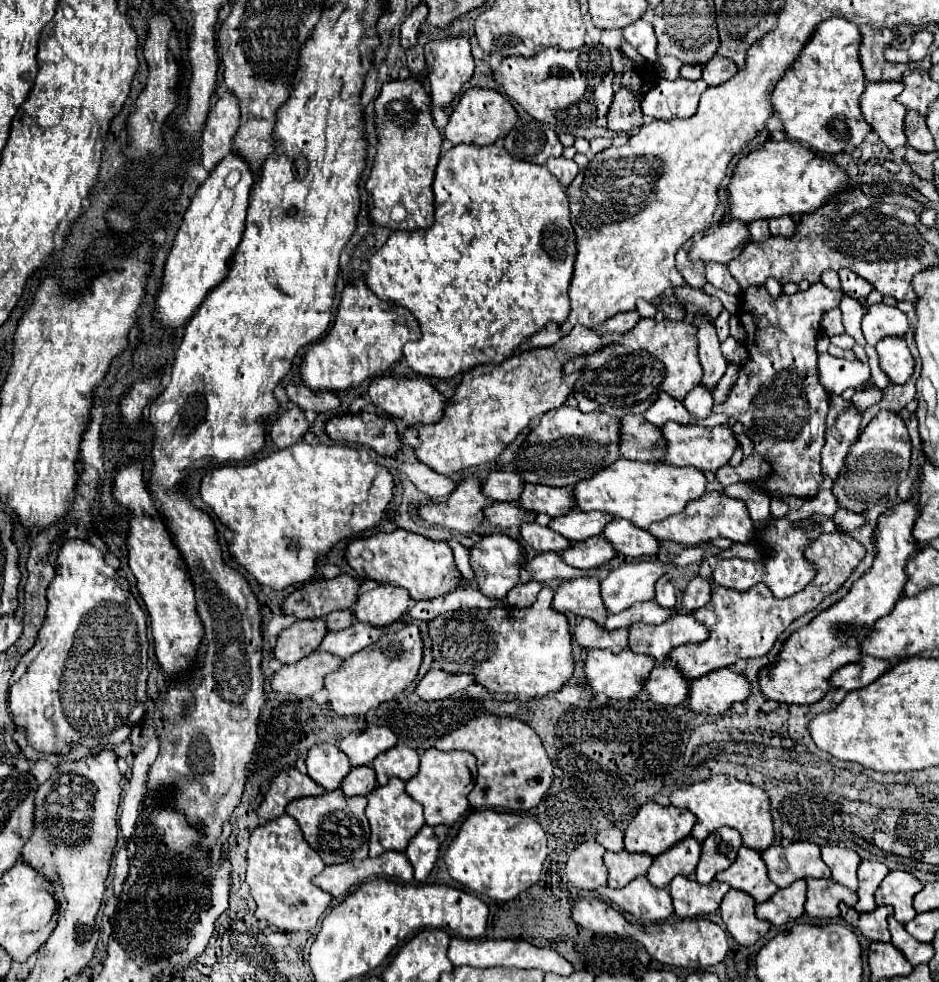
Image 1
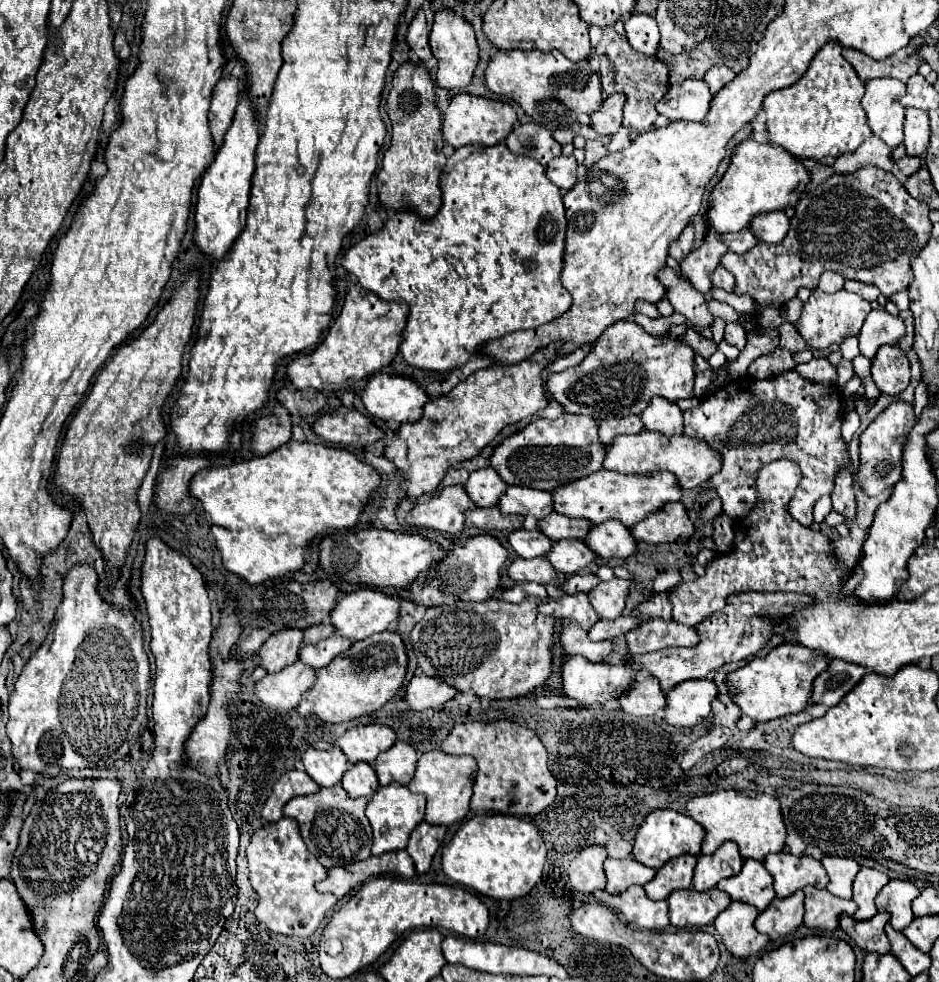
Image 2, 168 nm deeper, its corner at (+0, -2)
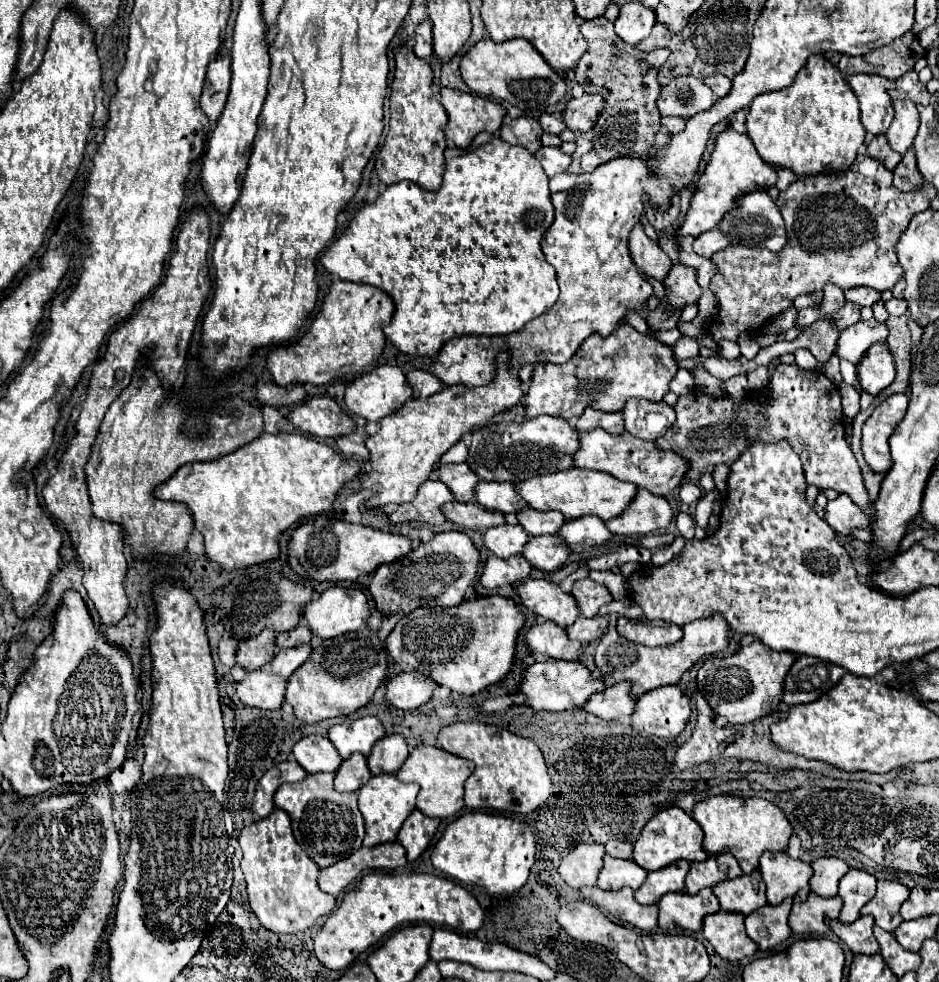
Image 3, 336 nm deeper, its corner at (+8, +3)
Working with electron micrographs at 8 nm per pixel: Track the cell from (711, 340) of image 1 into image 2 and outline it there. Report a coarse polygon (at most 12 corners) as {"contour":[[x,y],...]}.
{"contour":[[665,267],[659,279],[667,299],[695,329],[715,317],[707,301],[683,277]]}

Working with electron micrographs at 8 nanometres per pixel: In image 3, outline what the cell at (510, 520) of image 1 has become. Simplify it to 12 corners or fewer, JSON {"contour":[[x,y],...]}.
{"contour":[[447,502],[441,512],[461,528],[479,532],[505,524],[501,512],[477,502]]}

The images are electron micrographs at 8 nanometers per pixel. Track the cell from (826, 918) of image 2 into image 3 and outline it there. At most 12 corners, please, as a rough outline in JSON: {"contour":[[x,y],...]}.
{"contour":[[809,894],[793,898],[789,926],[795,934],[825,934],[843,900]]}

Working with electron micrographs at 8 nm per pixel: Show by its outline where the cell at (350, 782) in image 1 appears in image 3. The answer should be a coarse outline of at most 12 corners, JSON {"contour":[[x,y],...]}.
{"contour":[[355,752],[335,772],[335,790],[357,792],[369,778]]}

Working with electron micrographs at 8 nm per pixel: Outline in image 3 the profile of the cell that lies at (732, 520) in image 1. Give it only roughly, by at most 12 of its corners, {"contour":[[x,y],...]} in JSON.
{"contour":[[637,490],[629,508],[605,522],[611,534],[667,528],[671,506]]}

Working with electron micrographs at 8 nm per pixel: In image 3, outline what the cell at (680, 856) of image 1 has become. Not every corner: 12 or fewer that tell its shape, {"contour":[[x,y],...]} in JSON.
{"contour":[[685,860],[649,872],[635,892],[639,904],[657,904],[669,892],[683,892]]}

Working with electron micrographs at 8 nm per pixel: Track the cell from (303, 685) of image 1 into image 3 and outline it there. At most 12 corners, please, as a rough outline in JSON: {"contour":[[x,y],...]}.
{"contour":[[269,670],[247,672],[235,686],[251,708],[277,710],[287,680]]}

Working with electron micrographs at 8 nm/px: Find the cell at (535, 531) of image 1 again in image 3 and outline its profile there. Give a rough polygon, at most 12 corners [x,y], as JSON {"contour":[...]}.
{"contour":[[521,526],[489,528],[485,548],[499,558],[521,554],[529,536]]}

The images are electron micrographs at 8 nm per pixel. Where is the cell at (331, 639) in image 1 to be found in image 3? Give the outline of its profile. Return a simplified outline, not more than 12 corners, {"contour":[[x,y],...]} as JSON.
{"contour":[[311,644],[279,650],[269,662],[287,680],[309,658]]}

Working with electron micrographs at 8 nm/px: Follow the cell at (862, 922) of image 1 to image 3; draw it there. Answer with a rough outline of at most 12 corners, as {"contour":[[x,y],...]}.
{"contour":[[873,916],[829,922],[853,954],[877,954]]}

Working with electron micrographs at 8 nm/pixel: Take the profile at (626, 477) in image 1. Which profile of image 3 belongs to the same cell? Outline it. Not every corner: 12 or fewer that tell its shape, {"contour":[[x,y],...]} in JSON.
{"contour":[[577,468],[515,482],[535,510],[619,516],[637,488]]}

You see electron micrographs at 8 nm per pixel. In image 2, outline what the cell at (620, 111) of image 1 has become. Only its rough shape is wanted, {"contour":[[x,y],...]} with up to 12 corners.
{"contour":[[613,93],[593,113],[591,127],[599,135],[621,129],[625,95]]}

